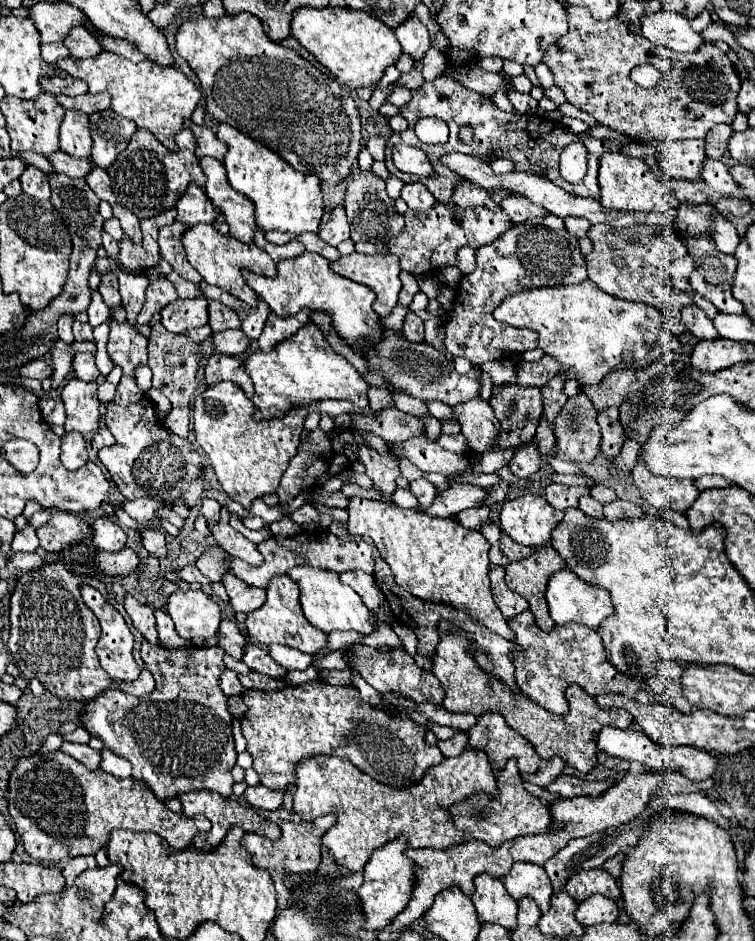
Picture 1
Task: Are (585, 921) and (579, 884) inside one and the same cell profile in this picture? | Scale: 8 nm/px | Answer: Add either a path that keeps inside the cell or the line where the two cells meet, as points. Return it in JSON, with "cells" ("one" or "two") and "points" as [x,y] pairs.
{"cells":"two","points":[[579,904],[588,899],[588,897],[597,894],[604,895],[604,897],[608,897],[608,899],[613,899],[616,901]]}

